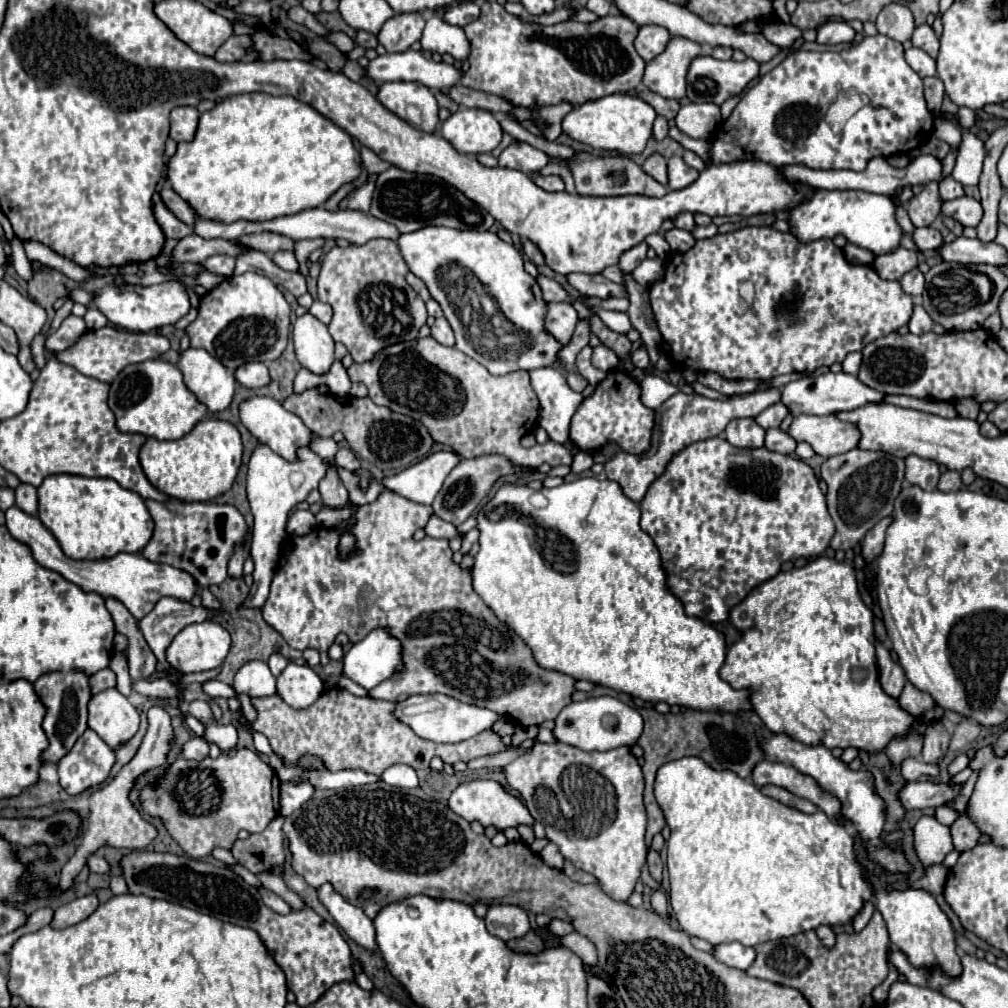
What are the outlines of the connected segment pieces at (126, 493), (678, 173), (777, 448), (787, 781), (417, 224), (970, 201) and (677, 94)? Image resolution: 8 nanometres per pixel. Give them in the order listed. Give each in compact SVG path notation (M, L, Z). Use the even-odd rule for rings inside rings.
M53 474L37 488L39 520L53 532L69 558L105 558L121 550L139 552L153 534L153 520L137 492L121 488L111 478Z
M681 156L669 158L669 184L667 190L681 190L697 180L699 172L683 162Z
M767 428L765 432L765 448L779 454L793 454L797 442L781 428Z
M761 760L757 762L757 766L753 768L753 782L761 788L765 784L775 784L781 786L801 798L811 800L815 806L819 806L831 820L847 824L845 820L841 820L841 804L837 802L837 798L833 798L831 794L825 794L817 782L813 782L813 778L799 774L793 766L789 764L773 764L769 760Z
M391 166L381 172L375 182L375 192L371 200L371 216L385 220L405 232L415 232L425 226L449 226L459 230L489 230L493 226L493 216L489 212L473 212L473 202L465 198L457 188L441 178L427 174L413 174Z
M963 196L963 198L955 198L953 202L943 202L943 214L955 218L963 226L975 228L983 218L983 208L981 202L977 202L975 198Z
M671 38L665 52L645 68L643 84L663 98L681 100L687 88L687 70L693 58L701 56L701 46L687 38Z

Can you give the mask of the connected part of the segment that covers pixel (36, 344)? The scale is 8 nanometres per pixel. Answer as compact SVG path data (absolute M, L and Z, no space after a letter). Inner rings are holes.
M45 332L45 334L39 334L35 340L33 340L33 346L31 346L31 350L33 350L33 360L35 360L35 364L37 364L37 368L43 368L45 366L45 338L49 336L49 332Z

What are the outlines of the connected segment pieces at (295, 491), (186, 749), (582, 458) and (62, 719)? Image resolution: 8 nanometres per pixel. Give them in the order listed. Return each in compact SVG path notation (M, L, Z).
M257 444L253 450L253 456L249 460L249 470L247 470L247 498L249 506L255 518L253 524L253 534L251 534L251 556L255 562L255 582L251 586L249 594L249 606L261 608L269 596L269 584L277 566L277 560L281 556L283 542L287 538L285 534L285 524L289 518L289 512L293 506L303 502L311 490L317 488L319 480L325 474L325 464L317 454L313 454L309 448L297 448L295 452L295 462L285 460L283 456L275 454L267 444Z
M189 738L181 750L183 758L193 758L193 760L201 760L207 754L209 754L209 744L203 738Z
M575 452L575 458L573 458L573 464L571 464L571 470L575 474L579 472L585 472L593 466L593 458L587 454L587 452Z
M53 672L53 674L41 676L33 684L33 688L45 706L45 718L41 728L49 740L49 748L43 752L41 758L45 764L57 764L65 754L69 754L77 738L87 728L87 702L93 696L89 690L89 676L81 672L67 672L67 674Z

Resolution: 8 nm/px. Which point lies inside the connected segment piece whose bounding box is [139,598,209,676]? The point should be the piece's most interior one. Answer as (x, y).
(170, 615)

